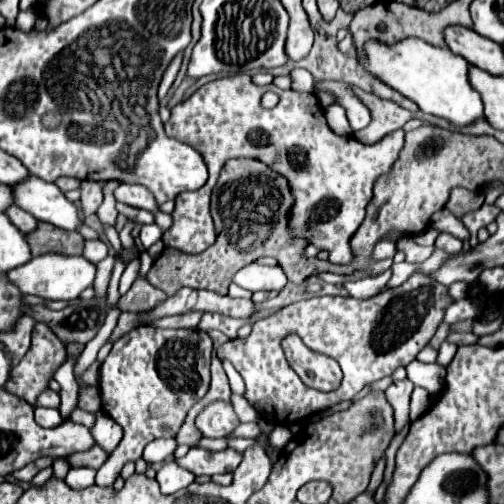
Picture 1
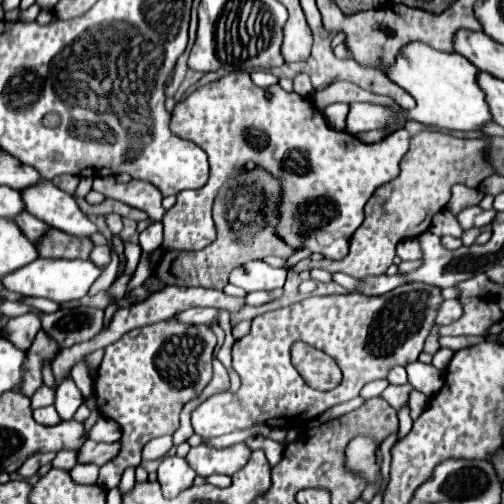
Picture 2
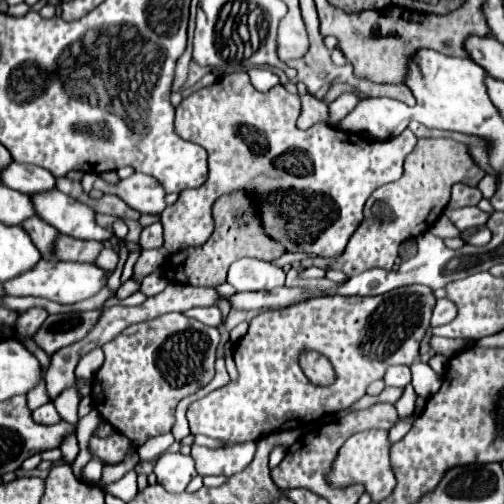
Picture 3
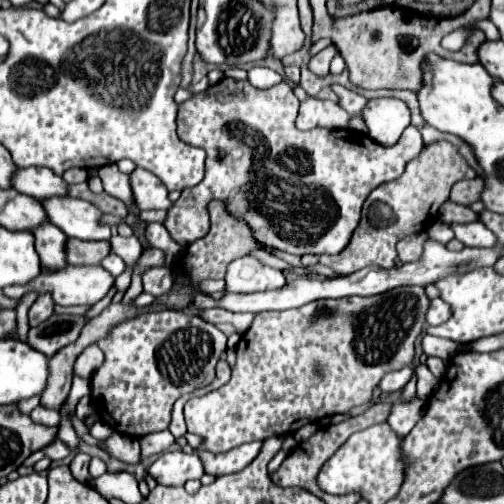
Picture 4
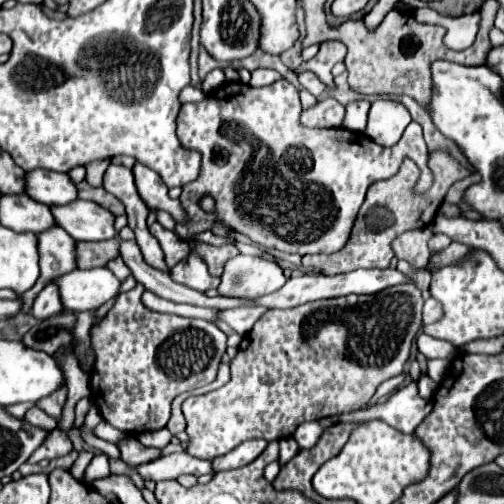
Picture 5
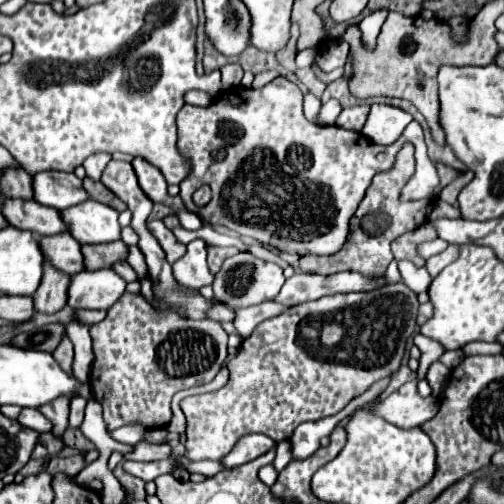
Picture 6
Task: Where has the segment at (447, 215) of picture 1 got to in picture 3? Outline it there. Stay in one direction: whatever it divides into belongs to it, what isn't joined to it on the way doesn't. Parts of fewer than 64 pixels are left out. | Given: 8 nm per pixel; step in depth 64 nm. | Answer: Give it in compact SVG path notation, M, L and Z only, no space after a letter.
M440 216L440 218L436 220L436 224L432 224L432 228L430 228L428 232L432 232L434 236L438 236L438 238L442 238L442 240L460 236L460 230L458 230L446 216Z

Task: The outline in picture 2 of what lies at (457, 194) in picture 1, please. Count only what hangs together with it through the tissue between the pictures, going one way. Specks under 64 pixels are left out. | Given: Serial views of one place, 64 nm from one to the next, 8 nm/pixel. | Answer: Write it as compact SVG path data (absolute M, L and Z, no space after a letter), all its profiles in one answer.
M456 184L452 188L452 198L450 198L448 204L450 204L450 210L454 210L454 214L458 214L460 210L464 210L468 206L476 206L482 198L484 198L484 194L480 190Z

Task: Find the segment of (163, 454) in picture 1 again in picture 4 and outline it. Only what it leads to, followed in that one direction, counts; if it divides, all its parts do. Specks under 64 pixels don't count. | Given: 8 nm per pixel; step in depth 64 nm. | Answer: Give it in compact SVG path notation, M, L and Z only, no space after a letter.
M162 430L162 432L152 432L146 436L140 436L140 446L142 446L142 454L144 458L160 454L164 450L170 448L170 444L174 444L174 436L170 434L170 430Z

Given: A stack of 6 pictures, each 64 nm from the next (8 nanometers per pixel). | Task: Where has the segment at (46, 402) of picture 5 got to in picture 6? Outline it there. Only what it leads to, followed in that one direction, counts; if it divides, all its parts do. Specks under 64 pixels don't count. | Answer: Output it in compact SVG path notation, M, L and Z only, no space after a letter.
M60 396L52 404L46 404L40 408L40 412L52 422L52 434L56 438L60 438L68 428L68 404L70 404L70 398Z

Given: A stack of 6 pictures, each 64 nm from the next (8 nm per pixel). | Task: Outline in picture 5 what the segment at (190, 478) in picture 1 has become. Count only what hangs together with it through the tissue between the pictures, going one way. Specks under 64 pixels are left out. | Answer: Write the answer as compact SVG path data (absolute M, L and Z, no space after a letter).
M176 452L168 456L160 456L158 460L138 464L134 470L144 478L144 480L176 480L180 474L214 474L212 462L210 460L200 460L194 456L188 456L186 452Z

